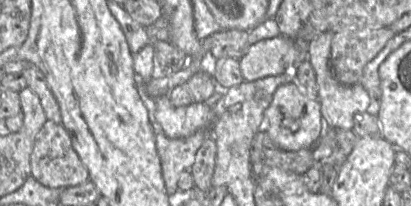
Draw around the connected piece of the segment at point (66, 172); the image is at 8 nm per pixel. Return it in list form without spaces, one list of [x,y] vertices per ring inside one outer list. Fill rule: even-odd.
[[[46,120],[35,137],[30,155],[31,176],[48,188],[65,189],[89,180],[87,168],[72,147],[71,138],[62,124]]]

